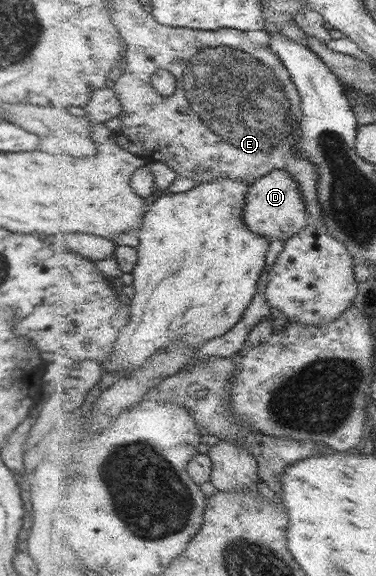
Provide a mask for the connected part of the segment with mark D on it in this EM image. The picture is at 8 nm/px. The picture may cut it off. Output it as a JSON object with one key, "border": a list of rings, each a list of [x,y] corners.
{"border":[[[277,170],[252,184],[245,209],[251,231],[265,235],[271,242],[287,242],[311,223],[311,214],[300,182],[291,171]]]}

